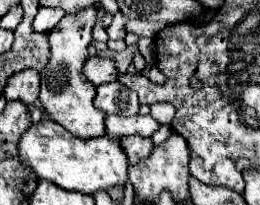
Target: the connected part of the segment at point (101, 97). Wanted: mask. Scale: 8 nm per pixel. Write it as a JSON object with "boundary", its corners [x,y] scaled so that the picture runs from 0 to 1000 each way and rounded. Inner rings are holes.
{"boundary":[[[419,400],[373,429],[365,527],[381,527],[404,556],[512,566],[535,546],[535,498],[527,498],[527,459],[504,429],[458,400]]]}

